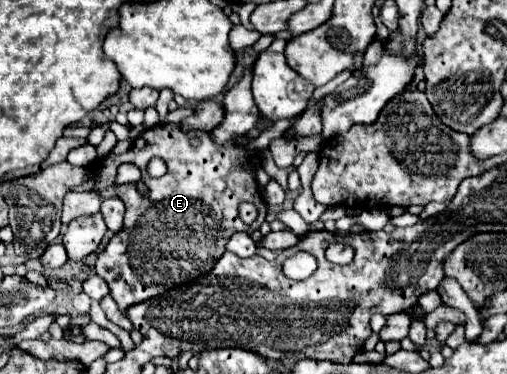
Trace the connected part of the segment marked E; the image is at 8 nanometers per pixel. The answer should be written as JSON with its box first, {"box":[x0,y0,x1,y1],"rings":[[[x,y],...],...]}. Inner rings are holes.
{"box":[97,123,267,313],"rings":[[[177,123],[149,127],[133,139],[127,153],[101,159],[101,181],[97,183],[97,189],[103,199],[117,195],[127,205],[125,227],[111,237],[105,251],[97,257],[97,273],[107,281],[109,295],[115,299],[119,311],[127,313],[127,307],[133,307],[135,303],[143,303],[181,283],[195,281],[211,271],[221,259],[233,233],[253,233],[259,229],[265,221],[267,205],[251,175],[253,163],[259,163],[259,159],[247,157],[241,145],[227,143],[225,147],[217,147],[209,133],[183,133]],[[191,139],[199,139],[199,145],[193,147]],[[153,157],[161,157],[169,169],[159,179],[147,173],[147,165]],[[121,163],[135,163],[141,169],[141,181],[149,189],[147,195],[139,193],[137,183],[115,183],[117,167]],[[243,201],[253,203],[259,211],[251,225],[245,225],[239,217],[239,205]]]}

